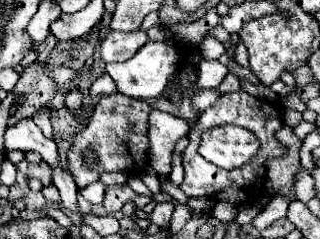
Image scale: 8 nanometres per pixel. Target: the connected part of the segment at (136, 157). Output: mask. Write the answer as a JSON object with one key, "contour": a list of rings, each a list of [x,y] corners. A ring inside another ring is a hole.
{"contour":[[[109,94],[103,96],[97,106],[93,116],[89,118],[89,124],[73,134],[71,138],[71,148],[67,152],[67,164],[69,170],[77,182],[79,188],[85,188],[101,178],[103,172],[125,172],[127,176],[139,176],[145,172],[151,154],[149,154],[149,114],[153,112],[153,104],[149,102],[139,102],[133,98],[127,98],[123,94]],[[93,148],[99,154],[99,168],[89,170],[81,162],[81,150]]]}

